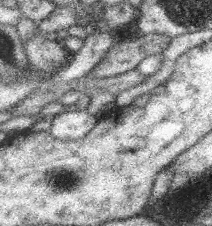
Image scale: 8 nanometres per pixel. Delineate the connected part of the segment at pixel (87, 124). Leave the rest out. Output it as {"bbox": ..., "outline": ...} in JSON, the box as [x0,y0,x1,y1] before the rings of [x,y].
{"bbox":[50,109,97,141],"outline":[[[65,109],[52,118],[50,133],[61,141],[75,141],[85,138],[97,126],[97,116],[86,109]]]}

